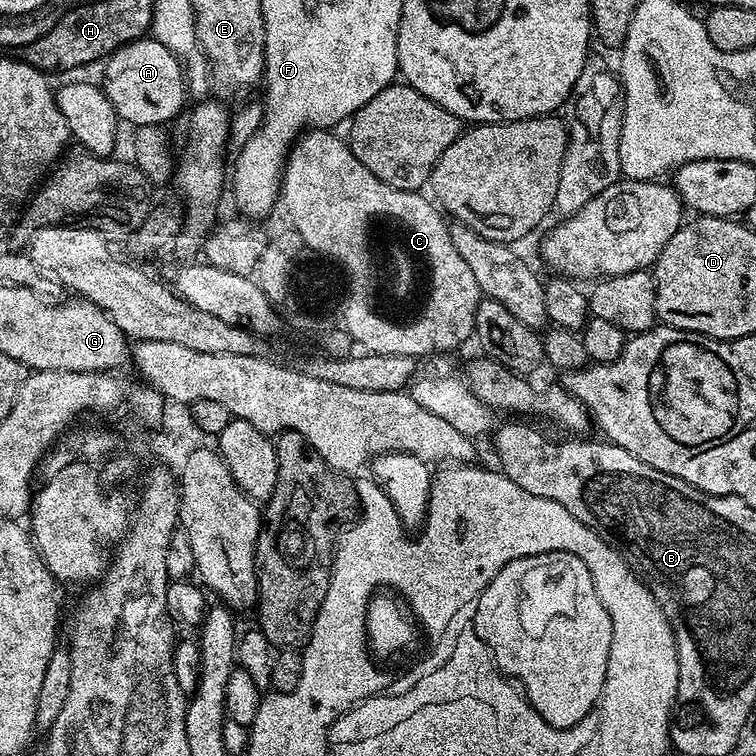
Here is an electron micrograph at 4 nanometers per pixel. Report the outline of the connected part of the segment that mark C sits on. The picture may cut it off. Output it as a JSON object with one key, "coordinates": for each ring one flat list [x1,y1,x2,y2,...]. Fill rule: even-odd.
{"coordinates":[[308,130,293,144,288,159,284,161,282,208,284,204,284,212,287,216,296,217,296,223,300,225,300,230,304,232,304,236,307,236,307,240,324,252,334,252,334,256,340,258,346,264,348,272,352,274,350,290,347,292,348,298,346,298,344,310,342,310,344,322,340,325,341,333,362,346,363,351,380,357,426,356,425,358,428,358,433,354,450,353,448,351,451,348,458,347,468,335,470,337,473,335,476,327,476,311,480,305,482,293,478,282,474,282,474,274,470,270,470,266,466,266,466,258,462,258,462,254,458,254,458,250,454,250,452,233,449,225,447,223,444,225,443,218,445,219,445,217,442,215,441,209,431,199,428,201,424,197,423,191,398,190,394,186,379,180,370,170,366,170,366,166,362,166,362,162,358,162,358,158,353,154,352,149,341,137,339,140,335,136,336,134,332,130]]}

